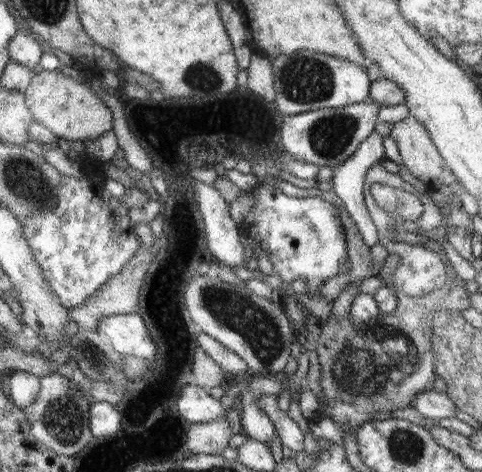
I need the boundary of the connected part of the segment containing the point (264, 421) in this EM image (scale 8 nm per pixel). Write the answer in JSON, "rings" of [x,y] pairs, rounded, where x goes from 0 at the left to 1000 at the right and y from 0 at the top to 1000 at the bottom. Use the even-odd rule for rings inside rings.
{"rings":[[[506,845],[504,873],[498,879],[500,915],[512,926],[560,943],[573,907],[550,873],[537,864],[535,847]]]}

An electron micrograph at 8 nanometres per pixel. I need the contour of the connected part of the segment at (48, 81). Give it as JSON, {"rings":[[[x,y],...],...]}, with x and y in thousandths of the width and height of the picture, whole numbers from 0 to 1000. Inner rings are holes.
{"rings":[[[118,148],[73,157],[48,197],[73,256],[95,267],[120,292],[180,301],[234,275],[234,239],[220,218],[166,169],[120,155]]]}

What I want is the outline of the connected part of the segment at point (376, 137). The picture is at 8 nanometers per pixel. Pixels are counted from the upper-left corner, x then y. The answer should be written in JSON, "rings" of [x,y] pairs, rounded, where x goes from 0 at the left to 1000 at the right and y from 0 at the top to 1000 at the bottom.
{"rings":[[[778,275],[772,278],[755,297],[749,297],[741,320],[695,356],[689,375],[691,398],[687,398],[687,403],[693,405],[716,432],[726,462],[730,462],[732,472],[743,481],[761,523],[776,521],[786,508],[782,479],[772,470],[770,458],[763,453],[763,443],[759,443],[759,430],[755,430],[751,398],[755,398],[759,362],[770,352],[776,352],[776,347],[790,345],[799,339],[793,292],[793,286],[784,280]]]}

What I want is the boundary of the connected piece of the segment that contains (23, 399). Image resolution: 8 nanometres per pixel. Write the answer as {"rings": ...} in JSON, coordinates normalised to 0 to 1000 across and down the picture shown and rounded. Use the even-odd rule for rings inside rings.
{"rings":[[[23,788],[15,805],[15,841],[37,862],[58,864],[83,831],[83,799],[52,788]]]}

